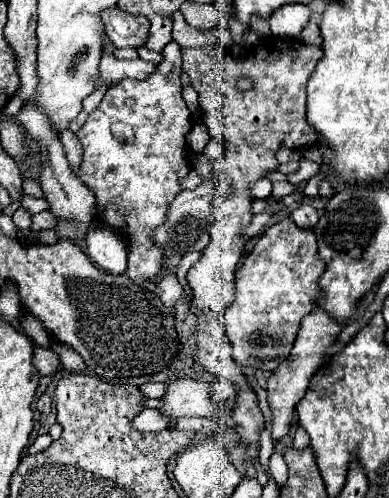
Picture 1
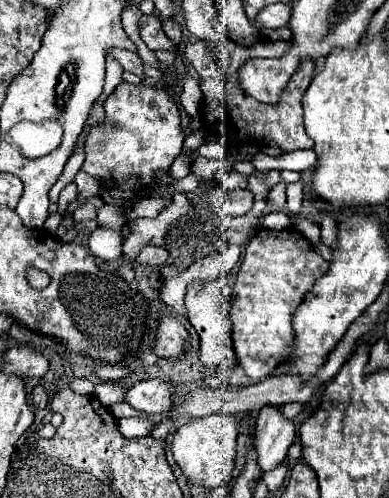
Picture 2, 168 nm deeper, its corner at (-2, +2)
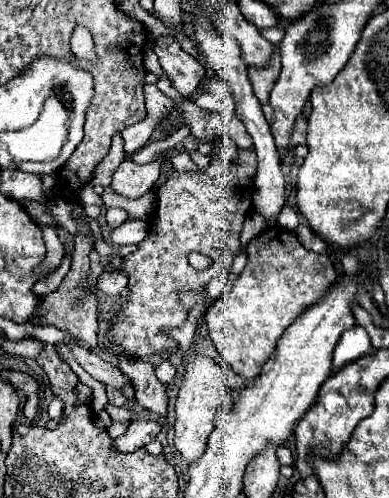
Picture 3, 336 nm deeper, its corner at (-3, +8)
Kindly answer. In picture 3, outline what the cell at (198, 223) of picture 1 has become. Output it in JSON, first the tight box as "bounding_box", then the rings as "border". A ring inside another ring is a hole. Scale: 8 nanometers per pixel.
{"bounding_box":[97,268,129,296],"border":[[[117,268],[117,270],[111,270],[111,272],[103,272],[99,276],[97,286],[109,296],[119,296],[127,288],[127,280],[129,280],[127,274],[123,274],[123,270]]]}

